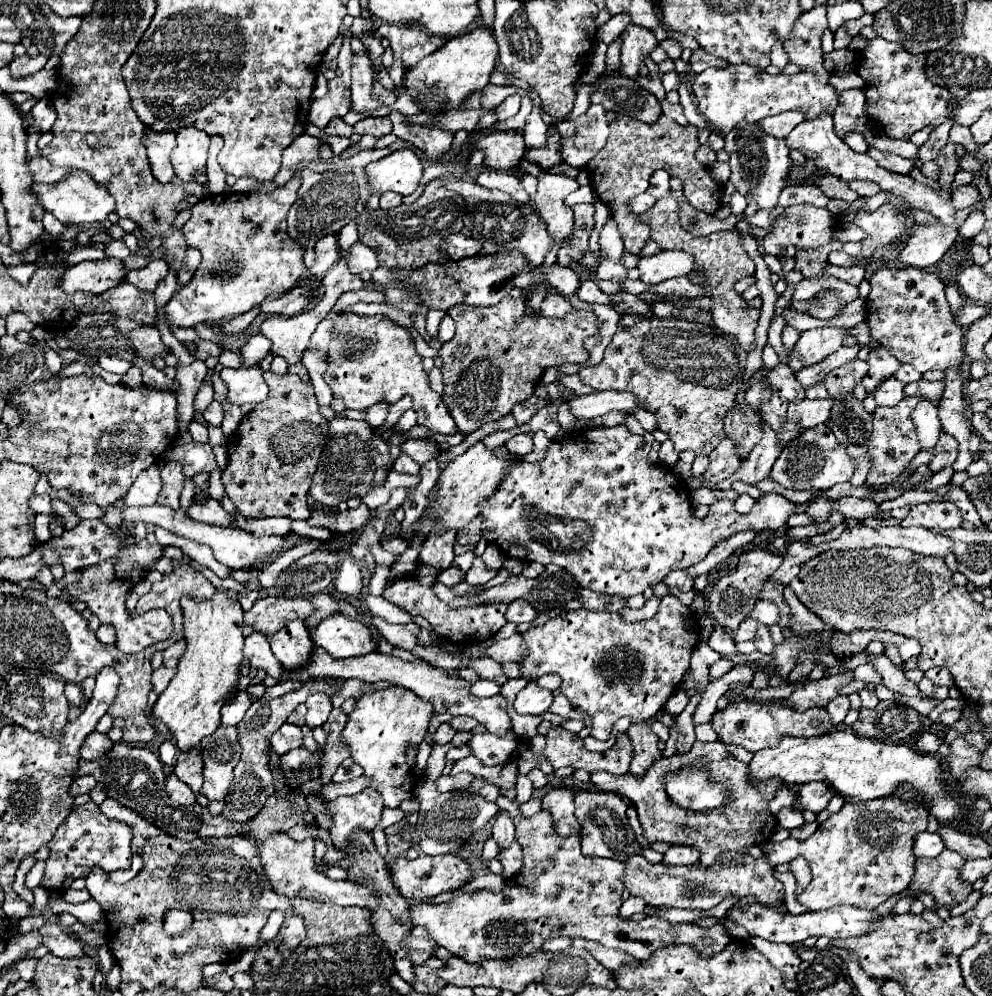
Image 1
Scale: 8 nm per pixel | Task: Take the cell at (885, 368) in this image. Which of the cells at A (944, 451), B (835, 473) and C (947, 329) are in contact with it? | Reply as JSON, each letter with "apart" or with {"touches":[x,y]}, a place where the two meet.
{"A":"apart","B":"apart","C":{"touches":[891,353]}}

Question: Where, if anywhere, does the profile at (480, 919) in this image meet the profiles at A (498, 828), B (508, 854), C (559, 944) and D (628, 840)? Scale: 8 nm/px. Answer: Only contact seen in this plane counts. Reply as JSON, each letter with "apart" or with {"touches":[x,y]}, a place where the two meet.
{"A":{"touches":[514,829]},"B":{"touches":[522,860]},"C":{"touches":[554,937]},"D":{"touches":[596,856]}}

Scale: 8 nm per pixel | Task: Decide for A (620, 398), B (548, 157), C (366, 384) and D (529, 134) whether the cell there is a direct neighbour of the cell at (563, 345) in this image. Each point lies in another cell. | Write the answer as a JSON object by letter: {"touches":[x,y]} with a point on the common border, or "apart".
{"A":"apart","B":"apart","C":{"touches":[449,412]},"D":"apart"}

